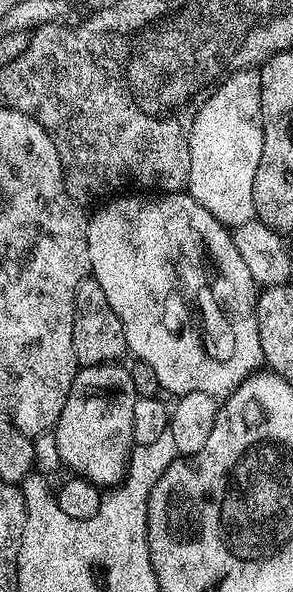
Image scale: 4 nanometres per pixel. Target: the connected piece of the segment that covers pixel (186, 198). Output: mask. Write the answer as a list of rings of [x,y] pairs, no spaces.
[[[124,193],[96,209],[88,221],[91,278],[102,285],[114,313],[118,313],[129,352],[154,369],[161,388],[172,397],[186,393],[227,397],[242,381],[257,374],[264,363],[256,320],[258,285],[234,249],[231,230],[187,193],[156,193],[151,197]]]

